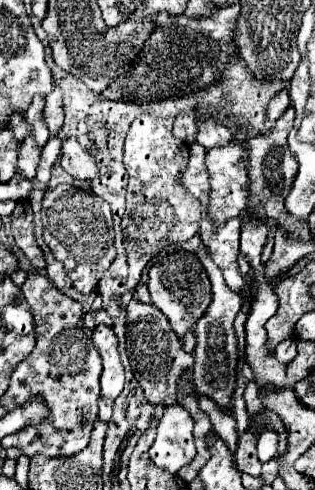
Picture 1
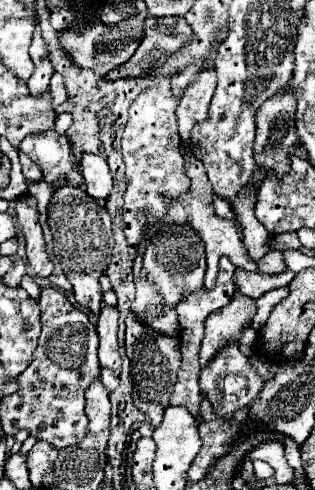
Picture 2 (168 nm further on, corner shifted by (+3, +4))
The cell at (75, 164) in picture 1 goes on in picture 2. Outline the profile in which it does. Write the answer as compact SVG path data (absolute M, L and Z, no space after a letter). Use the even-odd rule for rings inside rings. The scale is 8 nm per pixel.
M84 153L80 157L80 173L84 177L82 187L88 195L96 199L106 199L112 189L112 175L108 169L108 163L100 155Z

